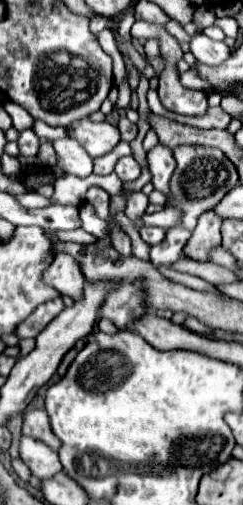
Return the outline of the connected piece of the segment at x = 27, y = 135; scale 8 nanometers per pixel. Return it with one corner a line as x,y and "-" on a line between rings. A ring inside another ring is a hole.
24,129
18,137
18,147
20,147
20,153
22,155
38,155
38,149
40,149
40,139
34,135
32,129

